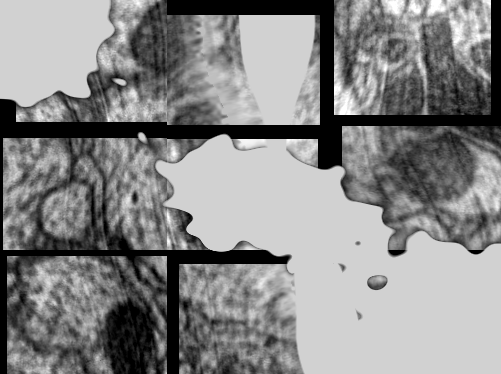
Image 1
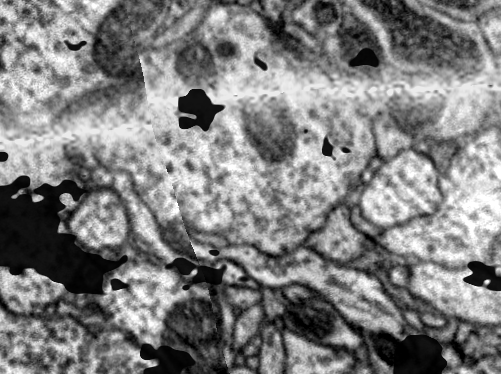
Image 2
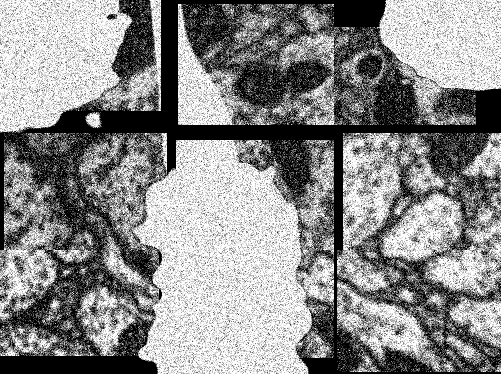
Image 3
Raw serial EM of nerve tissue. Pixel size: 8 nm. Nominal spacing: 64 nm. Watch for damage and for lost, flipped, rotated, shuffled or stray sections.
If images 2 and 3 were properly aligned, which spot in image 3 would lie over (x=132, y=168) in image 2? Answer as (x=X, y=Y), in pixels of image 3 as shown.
(x=116, y=214)

